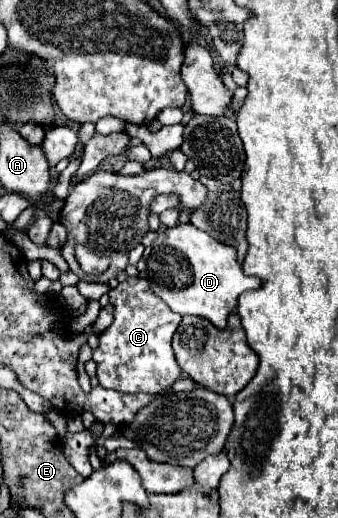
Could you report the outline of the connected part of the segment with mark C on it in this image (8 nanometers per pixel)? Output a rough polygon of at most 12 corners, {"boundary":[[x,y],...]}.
{"boundary":[[141,276],[109,290],[93,350],[99,384],[167,392],[181,316]]}

